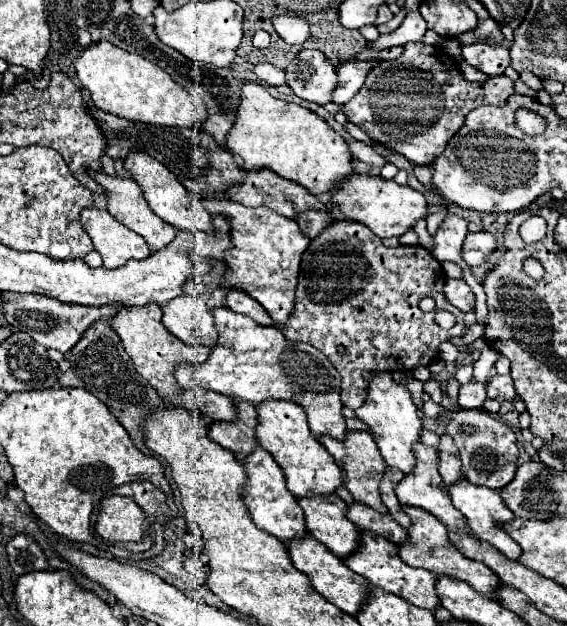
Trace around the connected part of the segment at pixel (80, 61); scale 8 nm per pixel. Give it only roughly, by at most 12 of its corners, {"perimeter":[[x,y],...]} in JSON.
{"perimeter":[[107,40],[75,60],[109,114],[189,128],[205,106],[167,72]]}

